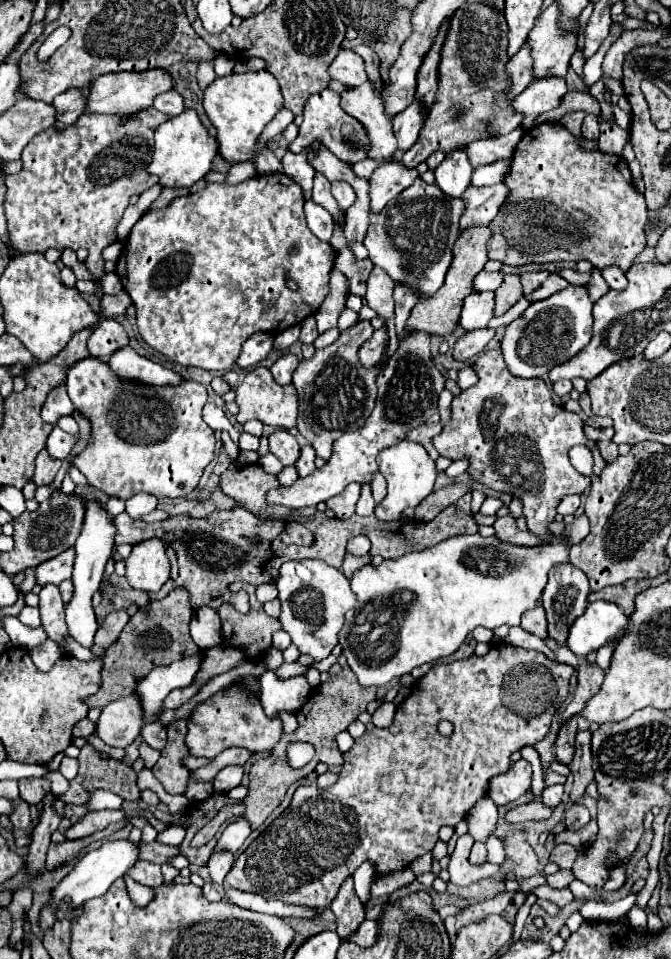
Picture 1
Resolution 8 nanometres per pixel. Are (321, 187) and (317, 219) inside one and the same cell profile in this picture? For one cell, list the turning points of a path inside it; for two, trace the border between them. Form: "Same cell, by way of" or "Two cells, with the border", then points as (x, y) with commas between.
Two cells, with the border (311, 200), (321, 208), (324, 208), (329, 216), (332, 216), (335, 226)

